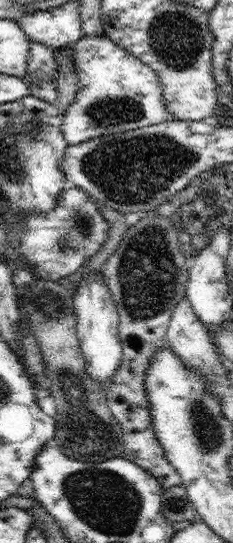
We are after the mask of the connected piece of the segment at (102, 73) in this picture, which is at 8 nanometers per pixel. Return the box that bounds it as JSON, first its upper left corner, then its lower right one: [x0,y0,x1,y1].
[60,34,174,146]

